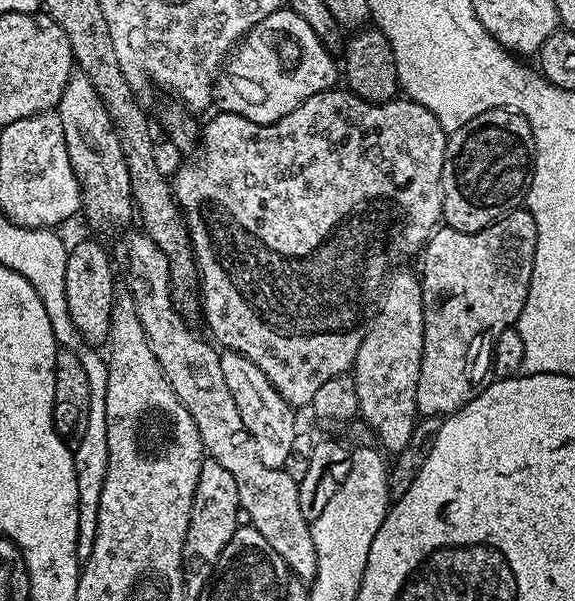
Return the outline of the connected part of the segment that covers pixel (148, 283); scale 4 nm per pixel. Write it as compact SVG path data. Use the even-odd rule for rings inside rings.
M137 232L130 238L130 243L126 246L126 262L130 265L130 286L133 297L138 303L138 315L142 320L142 327L144 328L152 352L156 356L156 360L160 360L160 368L164 372L164 376L168 380L168 384L172 384L172 388L176 392L176 396L184 404L184 408L188 408L188 412L192 416L192 420L196 420L196 428L200 432L200 440L202 441L203 451L208 452L209 457L213 461L219 462L223 468L232 476L232 480L236 480L236 492L240 496L240 510L243 515L248 517L249 525L256 528L256 532L260 532L260 536L264 536L264 540L268 540L268 544L272 544L272 548L276 548L276 552L286 562L287 571L293 574L295 579L301 580L307 584L313 582L314 573L316 572L316 550L312 544L312 532L310 531L310 523L307 522L304 512L300 512L300 496L298 495L298 483L292 480L292 476L288 476L288 472L284 469L277 470L276 468L268 468L268 464L264 464L264 460L260 460L260 452L256 448L256 440L252 440L252 436L248 432L248 428L244 426L244 420L240 420L240 408L236 408L236 400L232 400L232 392L228 392L228 384L224 384L224 372L220 372L220 354L216 349L213 341L205 342L192 327L189 326L187 319L178 311L177 306L174 305L174 296L170 288L170 265L168 258L164 256L164 252L160 252L157 244L149 238L145 232Z

